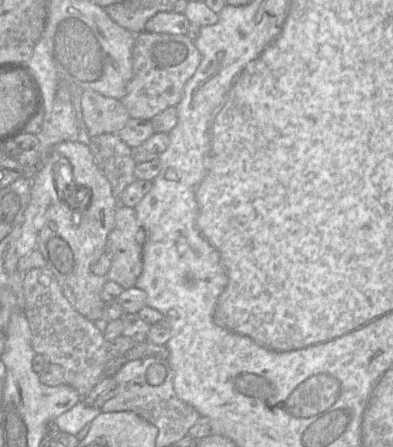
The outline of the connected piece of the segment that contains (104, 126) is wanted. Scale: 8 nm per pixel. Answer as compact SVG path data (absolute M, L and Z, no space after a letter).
M91 89L82 91L80 105L89 137L117 134L130 119L120 100L103 96Z

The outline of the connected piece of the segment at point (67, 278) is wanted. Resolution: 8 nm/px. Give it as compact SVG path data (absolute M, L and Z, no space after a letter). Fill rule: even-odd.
M69 140L57 144L55 151L61 158L67 159L73 166L73 183L79 190L72 188L68 191L67 188L62 188L61 186L61 189L57 192L58 202L50 204L43 216L43 224L38 232L37 249L42 253L46 261L46 267L55 275L64 296L72 307L85 318L96 322L103 317L105 302L101 298L101 292L108 279L106 275L94 274L91 268L105 252L108 235L115 227L115 214L119 202L113 193L111 183L98 168L88 145L78 140ZM81 188L89 188L91 190L91 200L83 209L81 208L86 202L80 200Z

